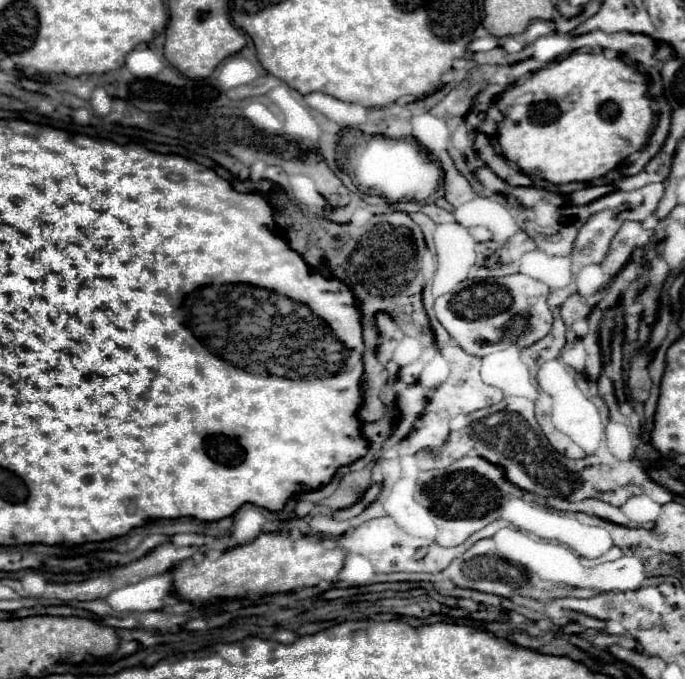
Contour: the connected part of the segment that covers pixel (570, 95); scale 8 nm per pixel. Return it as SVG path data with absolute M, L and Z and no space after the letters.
M571 53L571 55L563 57L563 59L551 61L551 63L545 65L543 69L535 71L533 75L529 75L529 77L525 79L525 83L517 83L517 85L509 87L509 89L499 97L497 107L499 107L499 111L503 113L503 121L497 123L497 143L499 143L499 147L501 147L501 155L503 155L507 161L515 163L515 165L521 169L521 173L531 175L531 177L533 177L533 175L535 175L535 177L541 177L541 179L545 179L545 181L549 181L549 183L553 183L553 185L577 183L577 181L589 183L589 181L593 181L593 179L597 179L597 177L603 177L605 173L613 171L625 157L629 157L631 153L635 153L637 149L641 149L641 147L647 143L647 139L649 139L649 135L651 135L651 129L653 129L653 111L651 111L651 101L649 101L649 97L647 97L645 77L643 77L637 69L625 65L621 59L609 59L609 57L605 57L603 53Z

